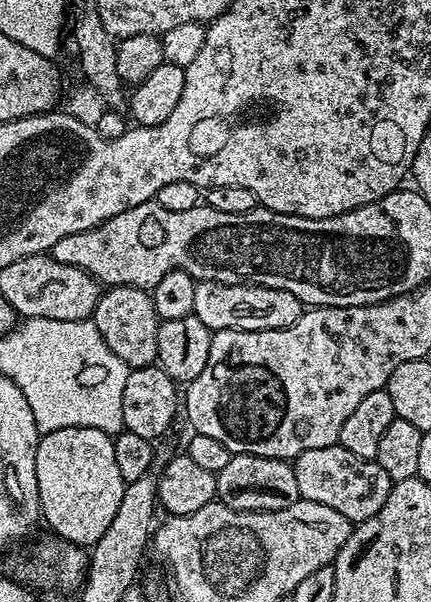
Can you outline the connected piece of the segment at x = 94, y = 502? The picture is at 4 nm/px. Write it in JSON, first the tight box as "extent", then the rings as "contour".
{"extent":[35,427,126,549],"contour":[[[94,427],[55,429],[44,432],[38,438],[35,453],[35,481],[39,485],[41,519],[57,534],[58,540],[76,543],[79,547],[89,549],[110,528],[126,486],[123,473],[119,473],[119,464],[115,462],[113,440],[114,436],[110,432],[100,431]]]}

